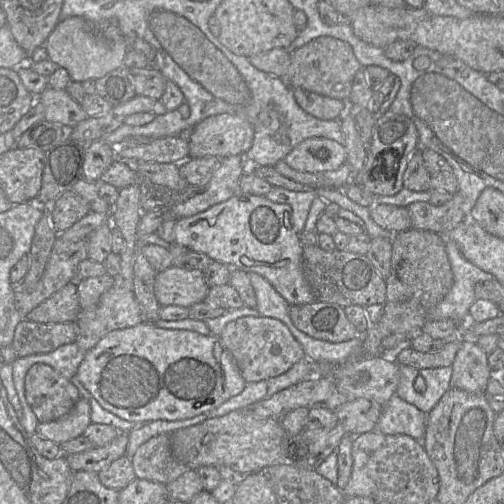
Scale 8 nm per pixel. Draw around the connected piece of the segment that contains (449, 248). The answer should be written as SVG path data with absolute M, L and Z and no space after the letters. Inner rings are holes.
M445 240L445 249L453 273L453 284L443 300L430 310L428 320L449 318L458 324L467 323L469 309L477 300L475 285L481 281L492 280L494 276L466 260L454 241Z

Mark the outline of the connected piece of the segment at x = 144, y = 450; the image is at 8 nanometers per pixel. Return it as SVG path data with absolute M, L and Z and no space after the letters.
M159 434L139 446L131 458L135 475L168 484L190 468L173 455L170 434Z

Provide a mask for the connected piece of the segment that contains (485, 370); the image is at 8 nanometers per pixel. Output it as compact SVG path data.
M464 339L452 366L451 387L471 393L484 393L492 370L488 354L476 343L476 339Z

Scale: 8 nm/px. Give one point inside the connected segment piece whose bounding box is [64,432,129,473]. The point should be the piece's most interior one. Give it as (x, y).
(96, 459)

